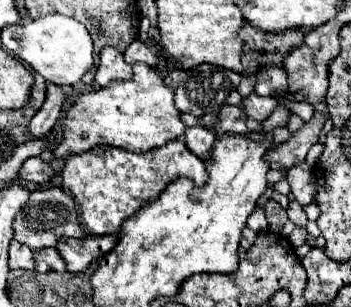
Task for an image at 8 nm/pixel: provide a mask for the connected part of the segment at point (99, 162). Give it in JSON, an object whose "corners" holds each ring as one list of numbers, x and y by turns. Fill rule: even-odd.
{"corners":[[170,140,160,148,134,154,124,148,96,146,82,154,70,154,62,170,62,188,80,204,82,230,88,234,116,234,122,222,146,202,156,200,176,178,190,178,196,186,208,180,206,164,188,150,184,140]]}

